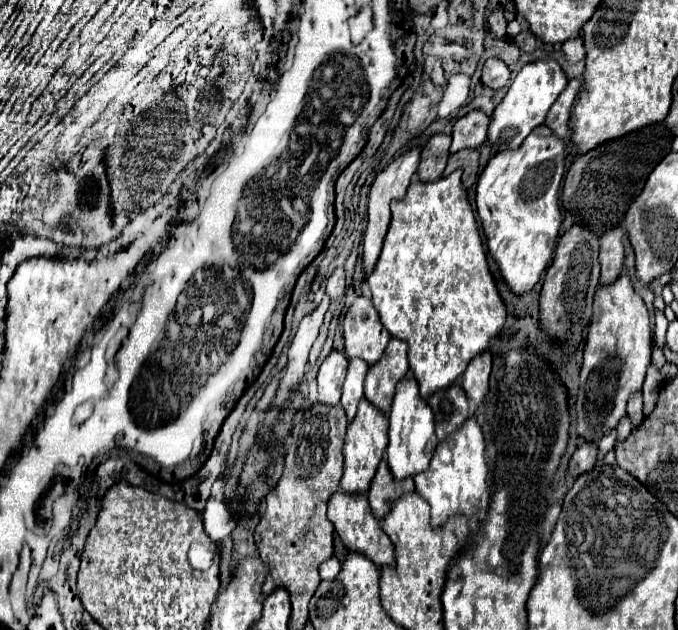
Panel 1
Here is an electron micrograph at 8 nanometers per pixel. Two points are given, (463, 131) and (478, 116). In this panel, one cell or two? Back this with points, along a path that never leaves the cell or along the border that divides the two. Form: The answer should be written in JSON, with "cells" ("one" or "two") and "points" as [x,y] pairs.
{"cells":"one","points":[[467,125]]}

